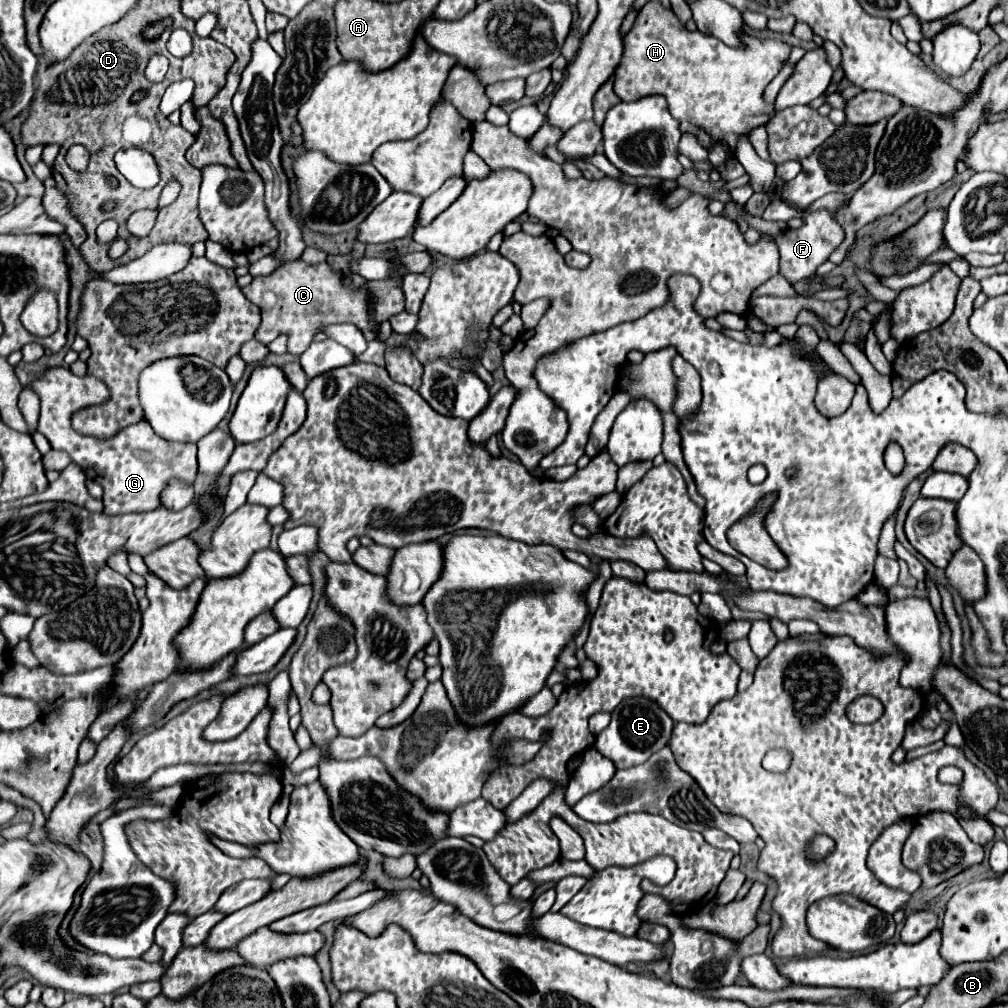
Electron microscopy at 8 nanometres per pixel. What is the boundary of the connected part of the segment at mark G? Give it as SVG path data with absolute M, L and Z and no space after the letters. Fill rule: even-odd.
M50 367L40 377L36 377L28 385L38 397L42 405L38 431L50 441L52 449L64 451L70 455L72 463L78 465L86 477L100 483L104 489L104 513L142 513L154 511L162 507L160 493L168 487L172 479L178 479L186 485L194 485L196 481L196 443L178 443L166 441L154 433L152 425L146 419L124 427L108 441L98 441L94 437L84 437L76 433L70 425L70 417L74 411L86 405L96 405L108 399L106 385L96 377L76 377L66 367Z

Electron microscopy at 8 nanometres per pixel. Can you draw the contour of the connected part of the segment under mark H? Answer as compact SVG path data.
M650 1L640 9L630 29L628 47L624 49L622 61L616 69L614 91L622 101L636 101L640 97L660 93L666 97L670 113L680 121L680 131L694 133L706 149L716 141L726 141L734 151L738 135L746 135L752 127L766 125L776 113L774 105L764 103L762 93L790 55L790 45L778 39L756 39L746 35L744 41L746 49L732 49L712 35L704 35L700 31L690 33L670 9L664 9L660 1Z

